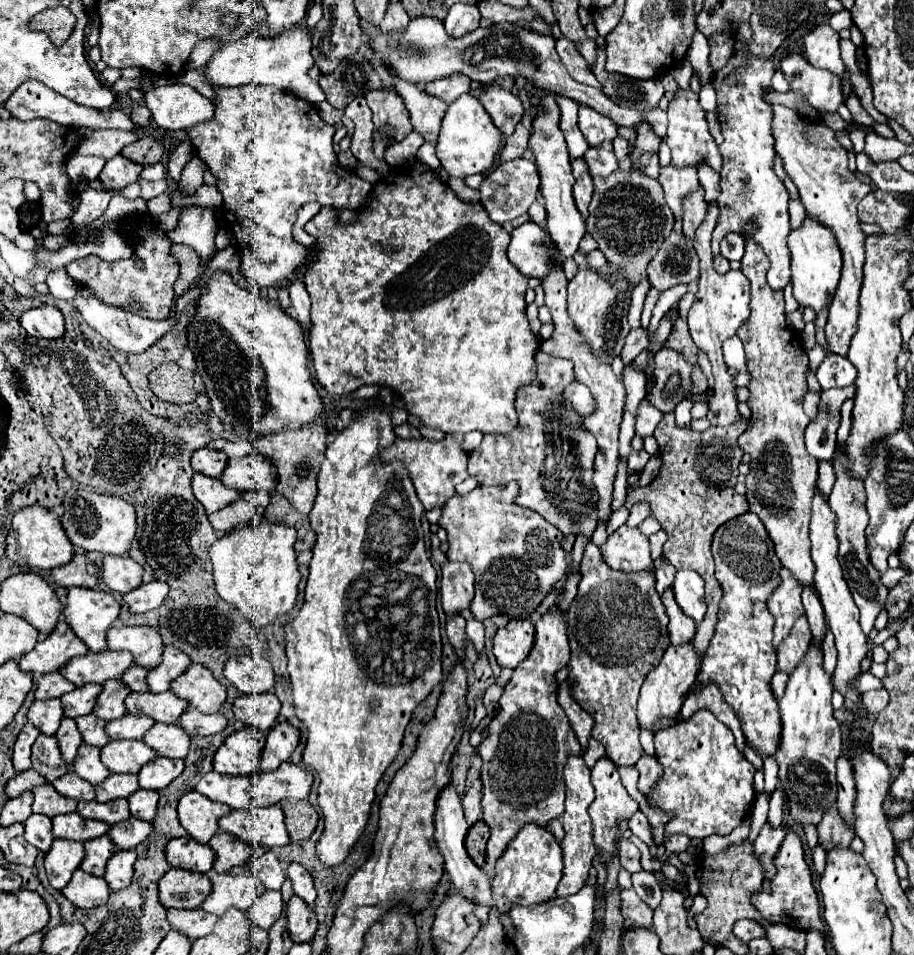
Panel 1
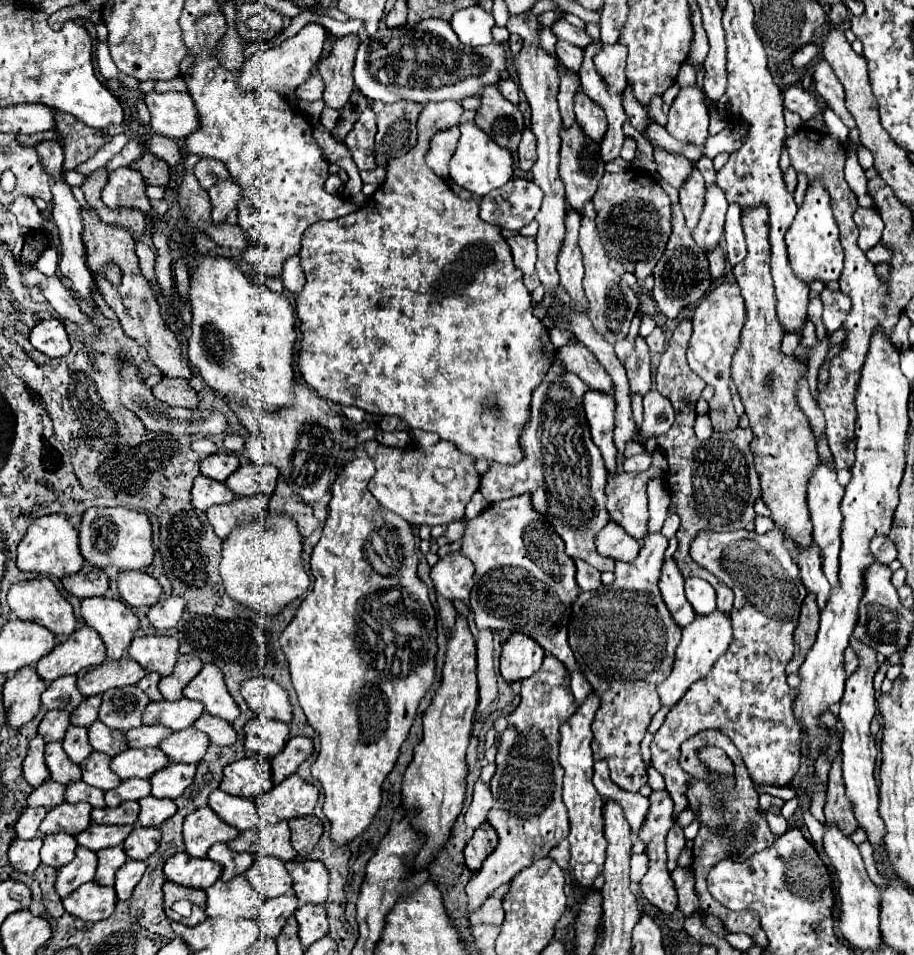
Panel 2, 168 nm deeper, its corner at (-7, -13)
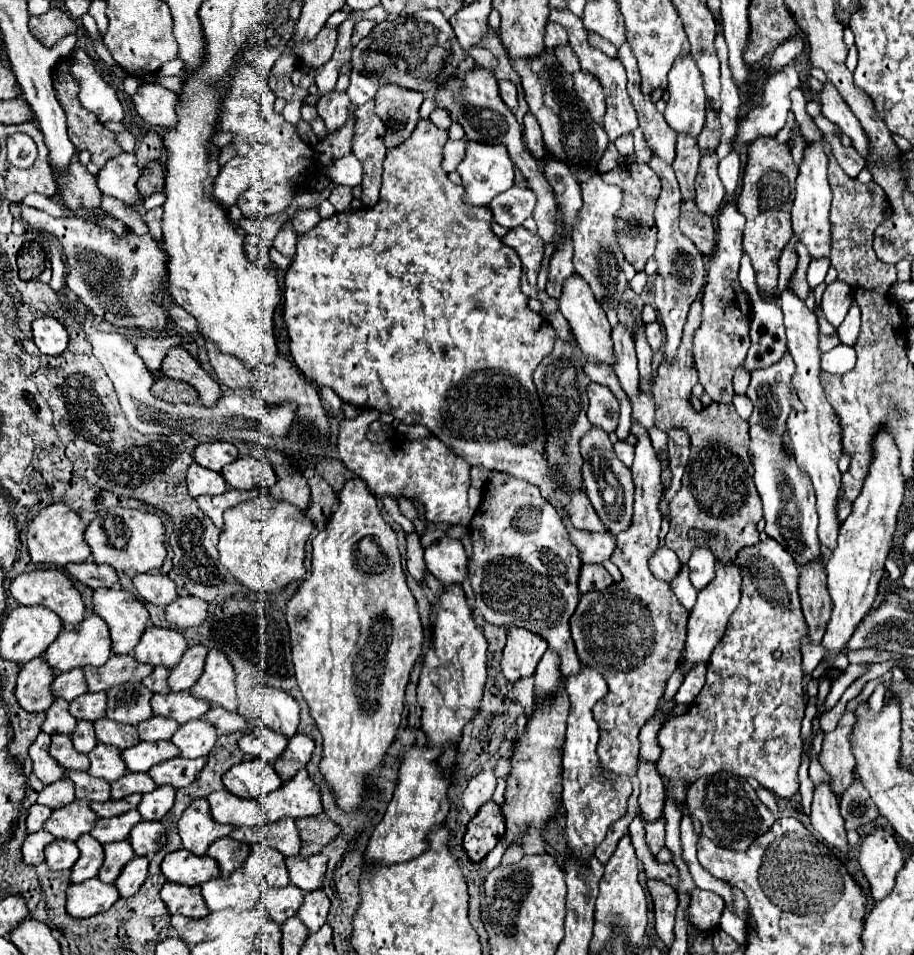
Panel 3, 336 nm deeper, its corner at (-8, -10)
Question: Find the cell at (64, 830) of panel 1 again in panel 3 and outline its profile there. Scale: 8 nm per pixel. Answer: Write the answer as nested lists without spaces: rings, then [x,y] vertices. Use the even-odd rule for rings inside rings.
[[[129,811],[123,813],[119,817],[109,817],[109,819],[97,819],[95,829],[91,831],[91,835],[99,841],[99,843],[113,843],[113,841],[125,841],[133,829],[135,823],[141,821],[139,811]]]

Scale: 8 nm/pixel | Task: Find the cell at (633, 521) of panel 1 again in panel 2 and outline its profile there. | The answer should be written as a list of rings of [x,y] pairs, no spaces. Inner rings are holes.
[[[652,478],[648,482],[648,528],[652,532],[658,532],[662,528],[662,522],[668,516],[668,506],[670,506],[670,494],[666,490],[666,484],[662,478]]]

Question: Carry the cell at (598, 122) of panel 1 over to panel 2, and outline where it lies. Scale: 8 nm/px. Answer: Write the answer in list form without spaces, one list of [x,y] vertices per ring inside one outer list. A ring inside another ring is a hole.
[[[578,88],[574,96],[574,114],[576,114],[576,122],[592,140],[600,142],[604,138],[608,126],[604,110],[596,102],[592,102],[582,88]]]

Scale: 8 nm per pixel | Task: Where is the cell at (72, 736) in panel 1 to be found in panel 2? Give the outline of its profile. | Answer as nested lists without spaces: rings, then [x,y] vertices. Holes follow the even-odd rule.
[[[68,726],[62,746],[64,746],[66,754],[70,756],[70,760],[76,764],[80,764],[92,752],[92,746],[88,742],[88,732],[82,726]]]

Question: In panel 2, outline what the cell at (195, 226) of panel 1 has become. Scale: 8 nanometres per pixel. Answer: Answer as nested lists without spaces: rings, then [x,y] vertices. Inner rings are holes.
[[[228,178],[228,180],[212,186],[208,190],[208,194],[210,194],[210,202],[212,202],[212,220],[218,224],[218,222],[224,222],[226,214],[236,208],[236,204],[240,200],[240,186],[236,186],[236,182],[232,182]]]

